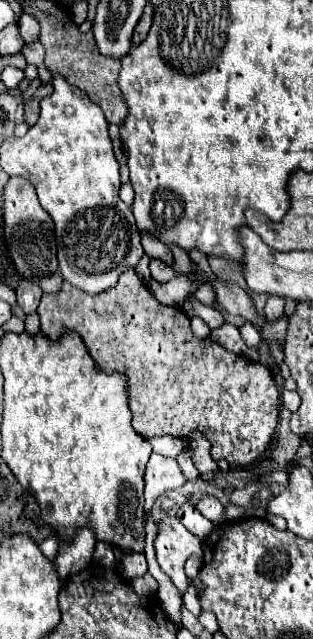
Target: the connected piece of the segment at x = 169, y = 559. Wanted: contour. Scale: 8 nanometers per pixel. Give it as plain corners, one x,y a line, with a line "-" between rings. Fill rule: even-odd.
163,516
155,522
157,536
155,536
155,554
159,566
173,578
175,586
185,592
189,586
189,580
183,572
183,564
189,554
195,550
203,550
201,540
193,536
177,516

